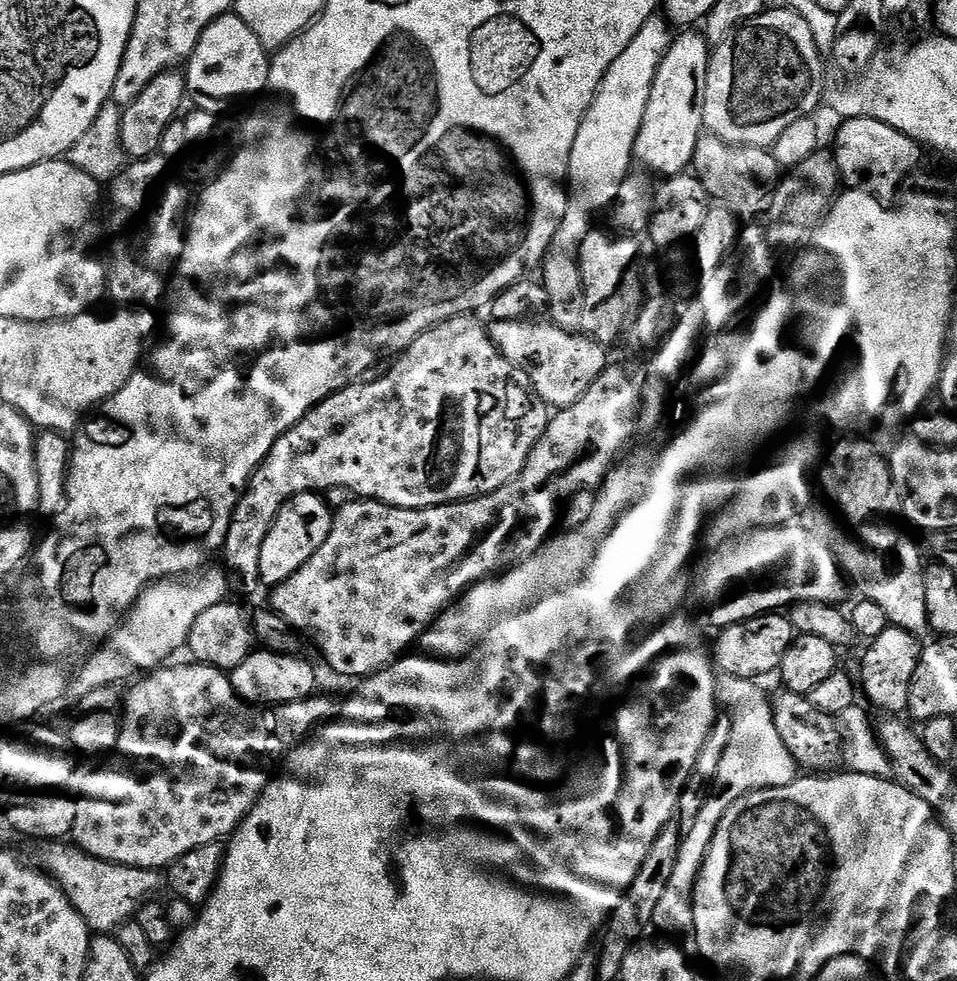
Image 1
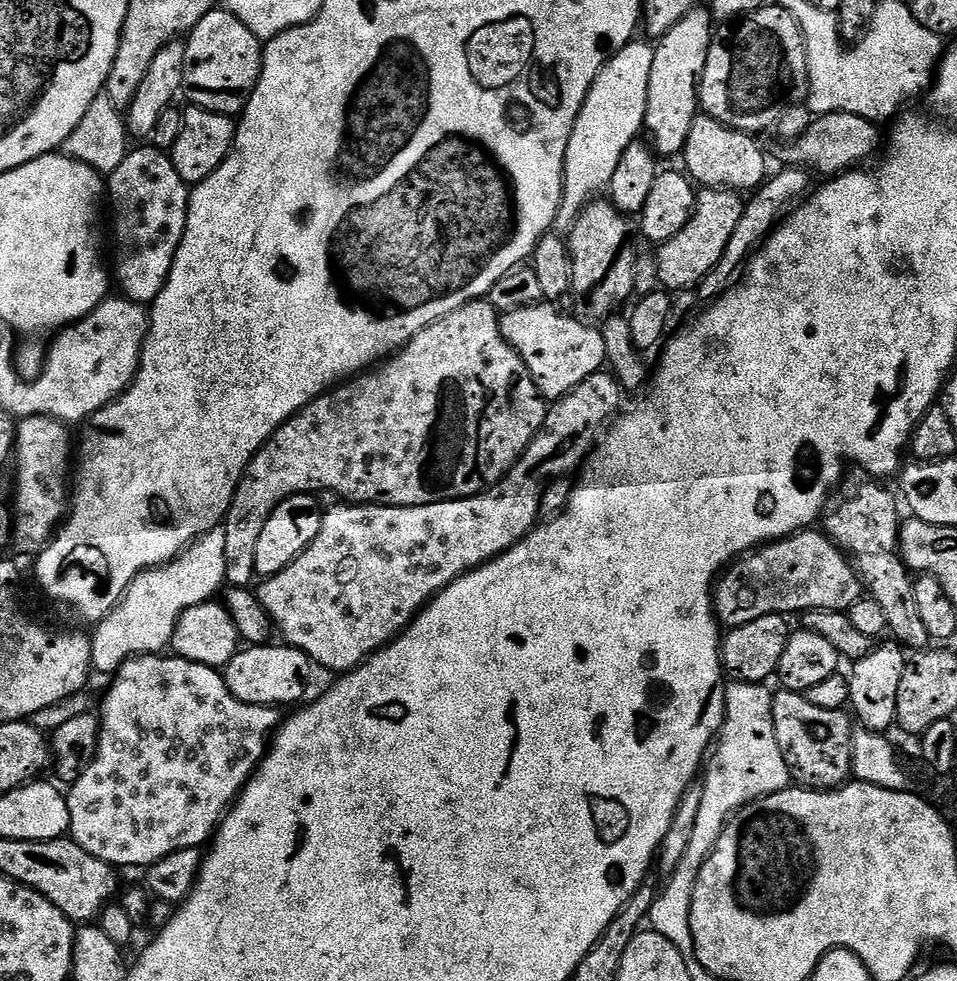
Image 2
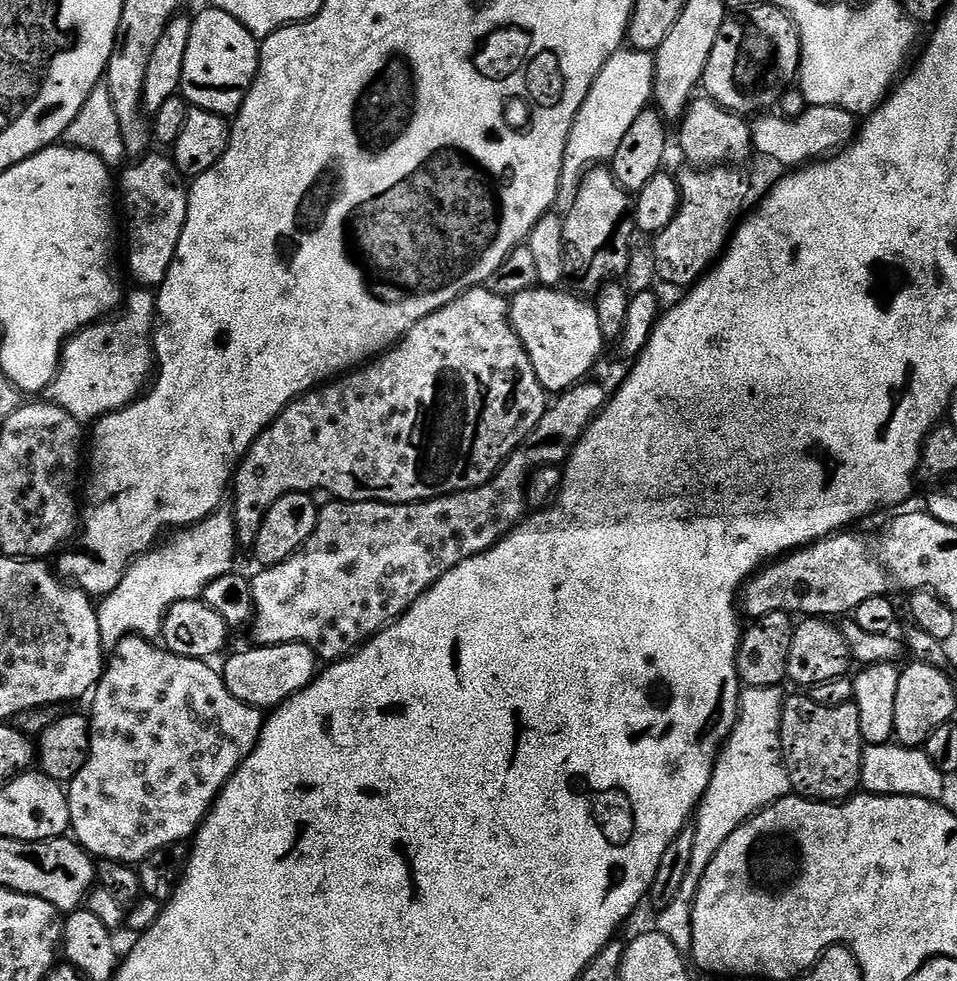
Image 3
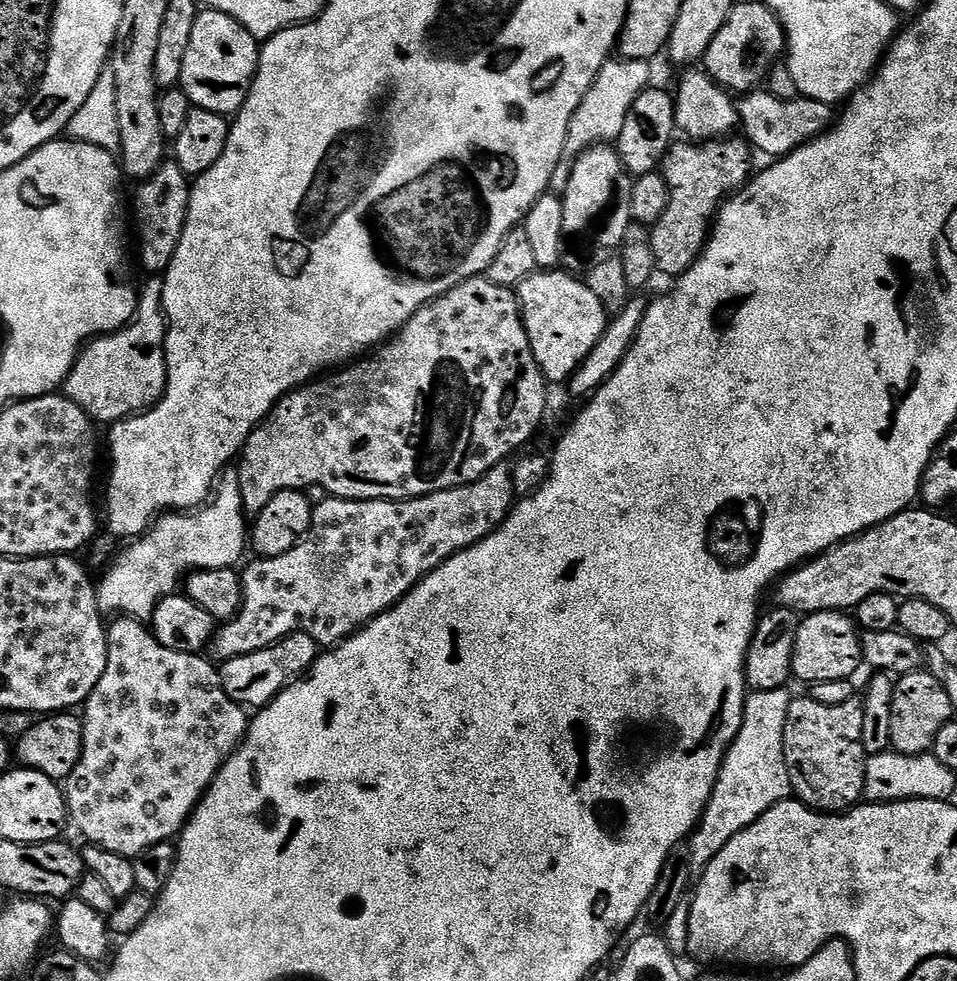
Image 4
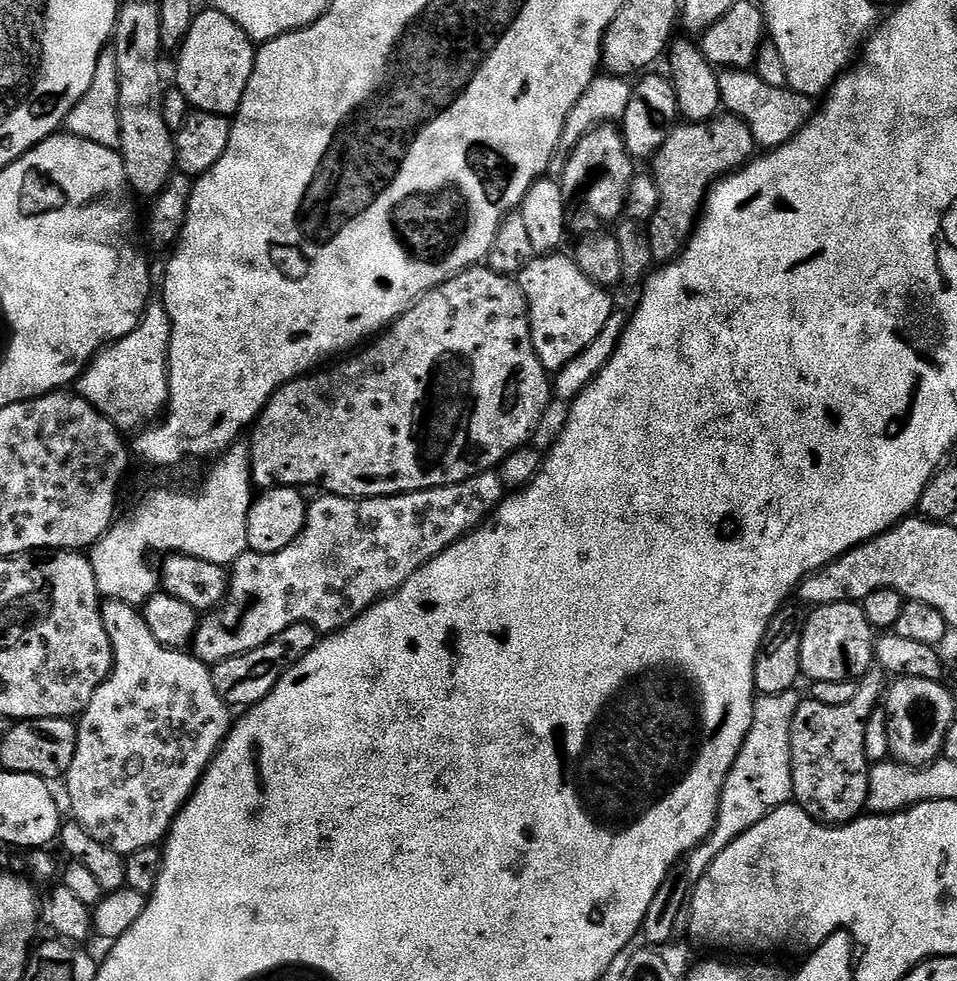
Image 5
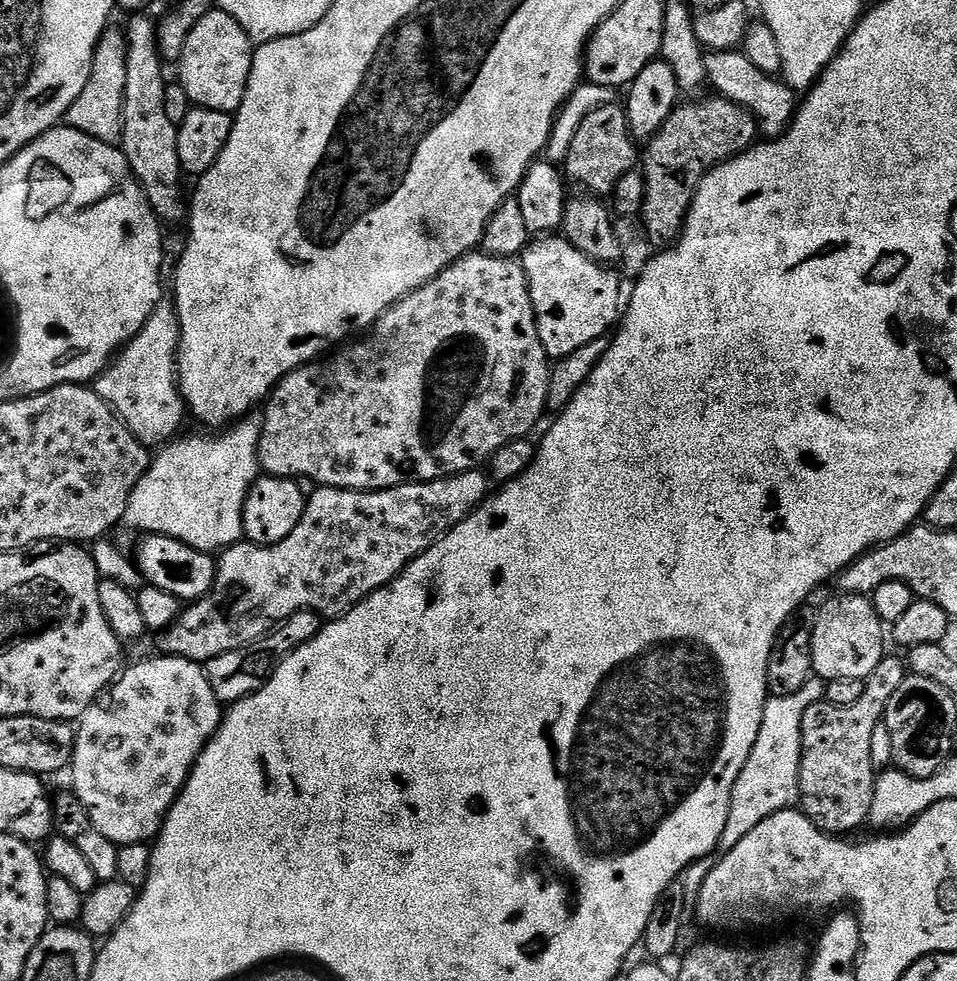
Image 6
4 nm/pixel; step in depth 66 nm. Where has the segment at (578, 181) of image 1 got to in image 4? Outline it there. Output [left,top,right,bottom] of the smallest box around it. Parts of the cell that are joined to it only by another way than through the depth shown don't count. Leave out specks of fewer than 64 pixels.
[551,59,652,194]

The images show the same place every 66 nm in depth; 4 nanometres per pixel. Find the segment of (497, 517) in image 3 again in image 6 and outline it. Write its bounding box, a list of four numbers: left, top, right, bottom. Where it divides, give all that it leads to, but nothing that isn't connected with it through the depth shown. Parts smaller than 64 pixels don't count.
[159,470,490,662]

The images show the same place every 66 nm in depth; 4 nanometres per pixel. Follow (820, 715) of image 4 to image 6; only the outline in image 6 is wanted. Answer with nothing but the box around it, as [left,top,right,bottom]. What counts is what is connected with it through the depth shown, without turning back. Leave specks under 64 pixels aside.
[798,654,905,838]

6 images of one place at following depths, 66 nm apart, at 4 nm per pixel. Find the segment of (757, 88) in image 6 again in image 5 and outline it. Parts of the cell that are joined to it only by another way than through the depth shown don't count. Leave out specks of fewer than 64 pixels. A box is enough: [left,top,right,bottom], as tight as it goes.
[719,68,813,149]

